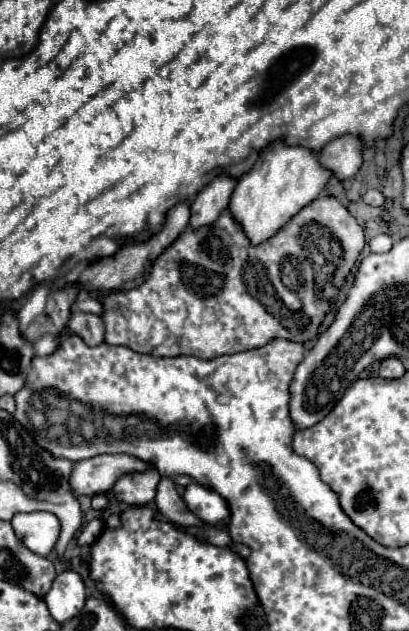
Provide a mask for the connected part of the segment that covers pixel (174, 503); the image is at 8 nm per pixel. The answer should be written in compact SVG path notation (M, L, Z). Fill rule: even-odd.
M163 476L163 478L159 480L155 504L157 504L159 512L161 512L169 522L173 522L173 524L179 526L179 528L201 526L201 524L203 524L203 522L201 522L199 518L195 518L193 512L183 504L181 496L179 496L177 490L175 490L173 480L167 478L167 476Z

